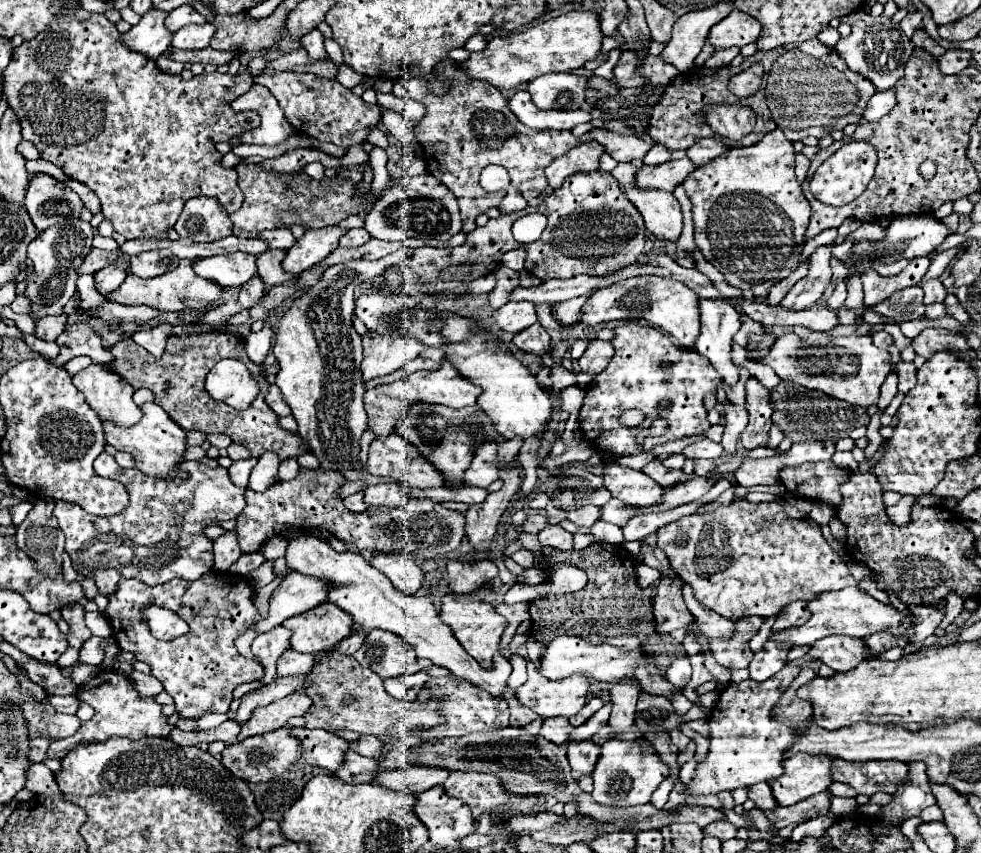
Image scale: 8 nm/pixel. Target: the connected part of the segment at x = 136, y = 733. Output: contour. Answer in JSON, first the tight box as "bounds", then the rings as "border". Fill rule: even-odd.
{"bounds":[46,671,172,759],"border":[[[100,671],[94,679],[90,679],[82,689],[78,689],[80,701],[94,707],[94,717],[90,721],[84,721],[80,729],[72,737],[54,739],[50,741],[46,757],[62,759],[70,749],[82,743],[100,743],[108,737],[128,737],[132,741],[138,741],[142,737],[168,737],[172,727],[166,723],[166,717],[162,715],[162,705],[154,701],[154,697],[142,699],[130,679],[126,675],[120,675],[116,671]]]}

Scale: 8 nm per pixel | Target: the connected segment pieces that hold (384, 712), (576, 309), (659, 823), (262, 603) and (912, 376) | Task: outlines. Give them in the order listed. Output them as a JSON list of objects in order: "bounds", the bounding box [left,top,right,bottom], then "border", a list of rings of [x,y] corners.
[{"bounds":[302,649,446,737],"border":[[[338,649],[318,653],[314,671],[310,673],[312,683],[310,687],[302,689],[312,699],[310,711],[304,715],[308,729],[350,729],[360,735],[376,735],[376,737],[408,737],[416,731],[432,729],[434,725],[442,725],[446,717],[438,711],[438,701],[430,697],[424,703],[418,701],[398,701],[384,691],[382,679],[364,669],[354,657],[338,653]]]},{"bounds":[556,291,594,325],"border":[[[590,291],[590,293],[582,295],[582,297],[576,297],[576,299],[568,299],[568,301],[562,301],[562,303],[558,303],[556,317],[558,317],[560,321],[564,321],[566,325],[574,323],[574,321],[578,319],[578,313],[580,313],[582,305],[586,303],[586,299],[588,299],[592,293],[594,293],[594,291]]]},{"bounds":[378,727,724,831],"border":[[[504,727],[494,733],[468,733],[462,737],[444,737],[442,741],[420,741],[412,747],[402,747],[400,741],[386,741],[382,757],[378,759],[380,771],[400,769],[400,767],[440,767],[448,771],[478,771],[496,775],[504,789],[514,795],[552,795],[560,803],[578,803],[578,813],[586,817],[594,817],[598,821],[612,821],[612,819],[632,819],[640,823],[640,831],[662,829],[672,823],[696,823],[700,829],[710,825],[712,821],[724,819],[722,811],[712,807],[690,807],[682,805],[672,811],[658,811],[654,805],[638,805],[638,807],[604,807],[594,803],[590,793],[578,789],[578,783],[570,775],[570,765],[566,759],[566,749],[546,741],[540,735],[530,735],[524,727]]]},{"bounds":[254,575,284,618],"border":[[[276,575],[270,584],[256,589],[254,604],[256,605],[261,618],[265,618],[268,615],[269,598],[276,587],[281,583],[282,577],[284,577],[284,575]]]},{"bounds":[892,361,916,393],"border":[[[898,361],[892,365],[894,373],[898,375],[898,391],[900,393],[908,393],[914,385],[916,385],[916,367],[912,361]]]}]

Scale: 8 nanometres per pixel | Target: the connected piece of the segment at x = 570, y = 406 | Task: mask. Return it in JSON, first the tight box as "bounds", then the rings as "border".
{"bounds":[562,387,584,413],"border":[[[566,387],[562,391],[562,403],[568,409],[568,413],[578,413],[582,407],[582,399],[584,399],[584,391],[578,387]]]}

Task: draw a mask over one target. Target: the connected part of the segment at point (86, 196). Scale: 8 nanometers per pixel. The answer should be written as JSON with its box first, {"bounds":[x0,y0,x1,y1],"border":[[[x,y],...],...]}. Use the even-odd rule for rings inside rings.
{"bounds":[64,179,100,215],"border":[[[74,179],[64,181],[64,185],[68,185],[72,191],[76,191],[76,193],[80,195],[80,199],[82,199],[82,201],[84,201],[84,205],[90,209],[90,213],[92,213],[92,215],[100,213],[100,201],[98,201],[98,197],[96,197],[96,193],[94,193],[92,189],[86,189],[86,185],[82,185],[82,183],[74,181]]]}

